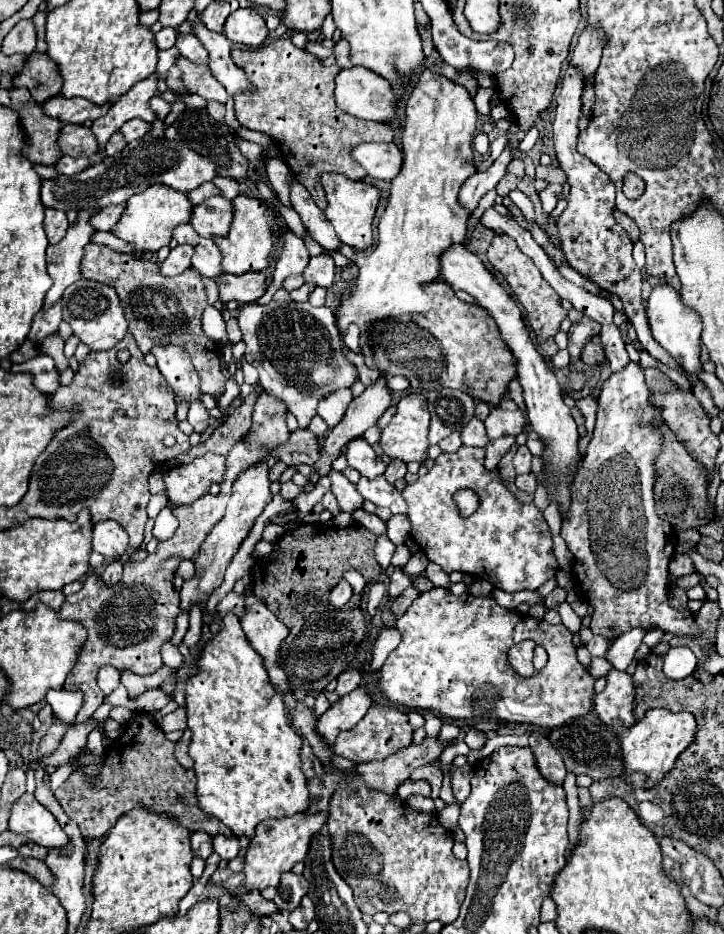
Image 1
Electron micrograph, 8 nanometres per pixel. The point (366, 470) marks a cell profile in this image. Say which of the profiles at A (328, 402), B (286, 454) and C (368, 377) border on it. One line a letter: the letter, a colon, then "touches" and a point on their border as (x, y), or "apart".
A: apart
B: apart
C: apart

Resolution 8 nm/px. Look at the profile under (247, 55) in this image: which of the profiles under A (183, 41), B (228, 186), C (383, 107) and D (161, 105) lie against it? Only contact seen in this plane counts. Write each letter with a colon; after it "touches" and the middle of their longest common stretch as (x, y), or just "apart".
A: apart
B: apart
C: touches (347, 112)
D: apart

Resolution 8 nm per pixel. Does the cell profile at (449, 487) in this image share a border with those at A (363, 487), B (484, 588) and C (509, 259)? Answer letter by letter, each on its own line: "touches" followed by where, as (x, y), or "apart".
A: touches (406, 502)
B: touches (486, 580)
C: apart

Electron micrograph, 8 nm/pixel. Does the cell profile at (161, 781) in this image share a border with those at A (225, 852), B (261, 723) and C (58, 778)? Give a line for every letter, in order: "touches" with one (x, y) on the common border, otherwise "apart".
A: touches (223, 834)
B: touches (207, 812)
C: touches (65, 780)

